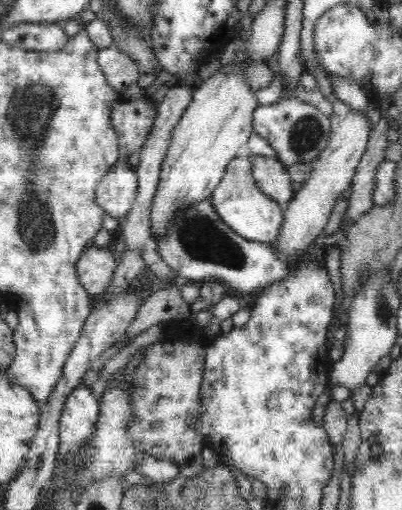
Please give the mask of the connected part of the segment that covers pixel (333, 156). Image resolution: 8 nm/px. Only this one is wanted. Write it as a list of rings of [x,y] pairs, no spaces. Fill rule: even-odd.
[[[313,67],[309,72],[317,80],[317,84],[319,84],[318,90],[333,104],[333,113],[330,117],[331,135],[329,143],[327,143],[327,149],[311,162],[309,177],[293,193],[293,199],[284,208],[281,231],[270,242],[270,244],[276,243],[278,245],[277,252],[289,256],[303,253],[311,243],[315,243],[317,237],[325,229],[333,205],[340,198],[341,193],[349,189],[352,183],[358,163],[367,149],[372,130],[371,122],[369,122],[365,112],[351,110],[345,102],[341,102],[336,97],[332,84],[327,80],[325,72],[317,69],[317,67]]]

